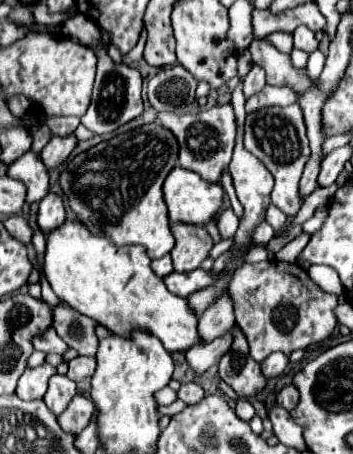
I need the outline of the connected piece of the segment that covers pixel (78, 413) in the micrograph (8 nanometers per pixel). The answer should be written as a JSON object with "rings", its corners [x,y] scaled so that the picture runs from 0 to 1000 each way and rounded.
{"rings":[[[215,868],[198,881],[193,899],[164,916],[164,934],[181,943],[181,952],[227,956],[255,930],[261,907],[266,907],[266,885],[232,868]]]}

